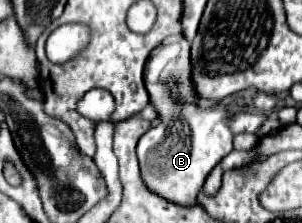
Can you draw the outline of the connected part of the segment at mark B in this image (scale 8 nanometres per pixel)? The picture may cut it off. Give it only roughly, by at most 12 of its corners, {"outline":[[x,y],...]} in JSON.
{"outline":[[171,36],[145,64],[161,124],[143,134],[145,184],[195,204],[233,150],[229,120],[249,106],[201,108],[191,42]]}

